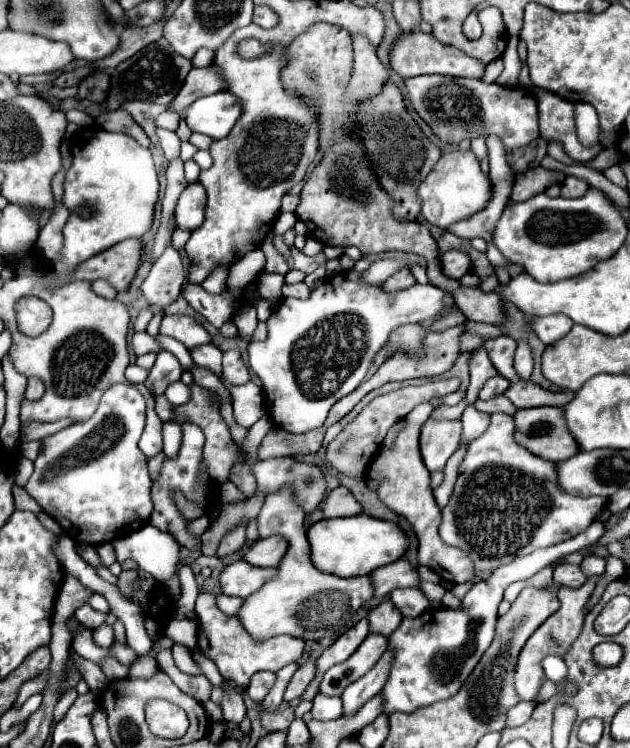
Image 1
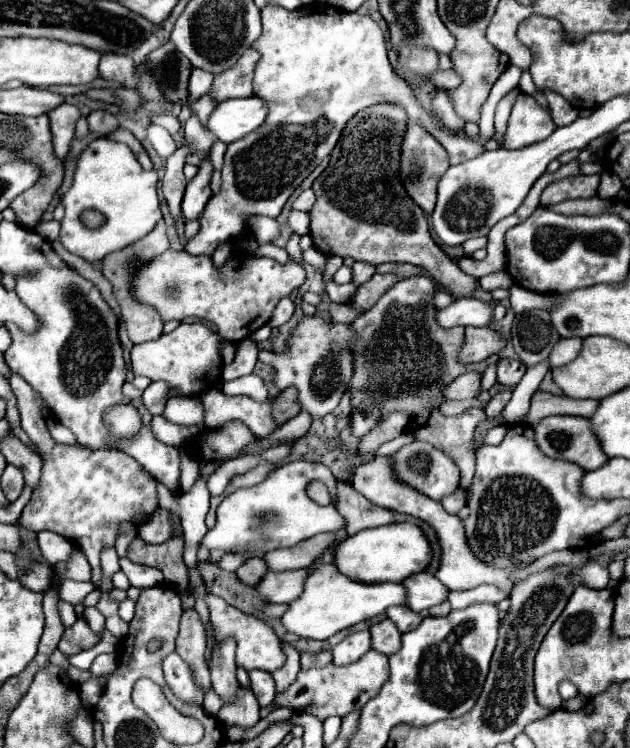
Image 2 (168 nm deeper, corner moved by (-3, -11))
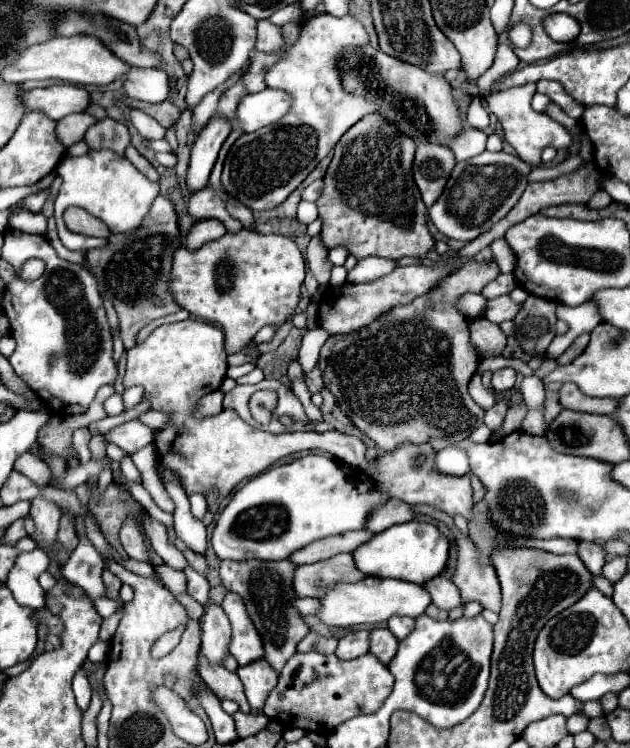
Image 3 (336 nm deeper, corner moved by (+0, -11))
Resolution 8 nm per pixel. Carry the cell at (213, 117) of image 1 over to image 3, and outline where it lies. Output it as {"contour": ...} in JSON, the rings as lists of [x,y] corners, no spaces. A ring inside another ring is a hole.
{"contour":[[[265,88],[257,94],[247,94],[239,108],[235,120],[241,124],[245,132],[255,132],[263,126],[275,124],[281,120],[293,104],[293,98],[289,92],[279,88]]]}

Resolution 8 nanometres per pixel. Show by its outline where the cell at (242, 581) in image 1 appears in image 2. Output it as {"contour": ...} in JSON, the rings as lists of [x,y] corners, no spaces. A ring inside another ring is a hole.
{"contour":[[[312,568],[288,570],[288,572],[266,572],[264,578],[256,584],[256,592],[264,602],[288,604],[302,592],[304,578]]]}

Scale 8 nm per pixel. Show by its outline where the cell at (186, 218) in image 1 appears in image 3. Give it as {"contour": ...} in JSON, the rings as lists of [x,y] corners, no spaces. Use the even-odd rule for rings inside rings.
{"contour":[[[213,116],[207,126],[197,136],[193,148],[191,148],[191,162],[187,172],[187,190],[197,192],[205,188],[211,168],[217,160],[221,144],[227,140],[229,132],[233,130],[233,124],[225,116]]]}

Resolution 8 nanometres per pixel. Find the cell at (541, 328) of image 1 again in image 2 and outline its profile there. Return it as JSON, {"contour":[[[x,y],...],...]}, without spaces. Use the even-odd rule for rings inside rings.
{"contour":[[[560,338],[550,352],[550,366],[556,368],[556,366],[568,364],[570,360],[574,360],[578,356],[580,348],[582,348],[580,338]]]}

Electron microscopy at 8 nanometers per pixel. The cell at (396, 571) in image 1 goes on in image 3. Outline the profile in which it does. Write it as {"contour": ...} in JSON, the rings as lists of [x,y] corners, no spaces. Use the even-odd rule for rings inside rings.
{"contour":[[[437,576],[433,580],[429,580],[427,584],[423,584],[425,590],[431,594],[433,598],[433,604],[443,608],[443,610],[453,610],[453,608],[459,608],[463,606],[463,600],[461,600],[461,594],[457,592],[457,586],[445,578],[445,576]]]}

